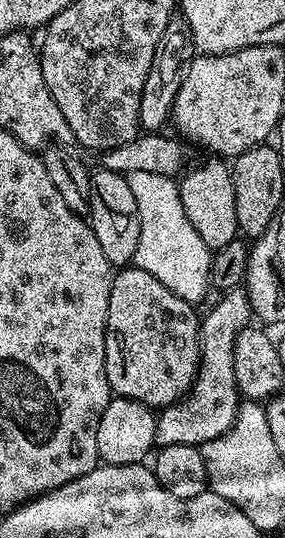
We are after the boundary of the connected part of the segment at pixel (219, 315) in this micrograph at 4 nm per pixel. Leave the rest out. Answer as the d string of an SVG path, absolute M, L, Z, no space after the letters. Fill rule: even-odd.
M242 288L226 290L211 310L201 317L199 327L199 374L191 391L180 401L158 410L155 423L155 443L159 447L198 445L202 447L233 427L239 414L241 394L233 369L235 337L252 324L251 301Z

